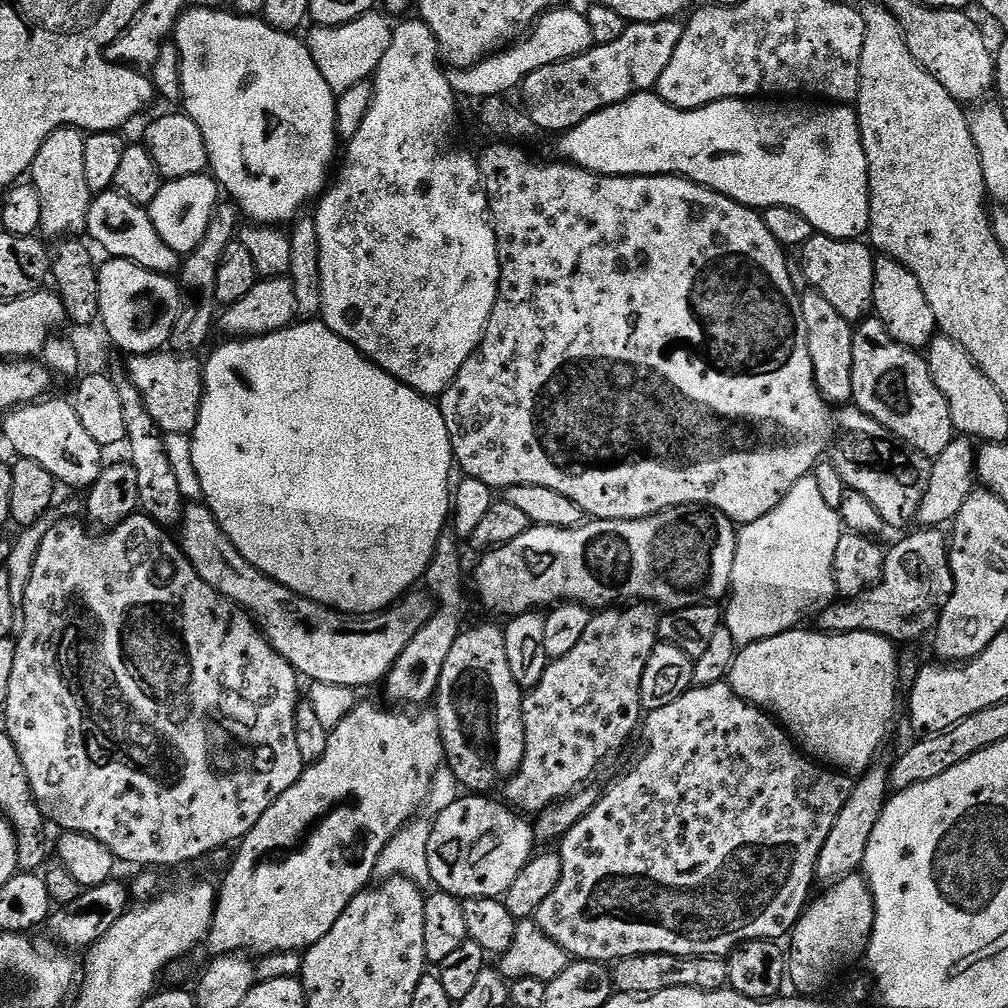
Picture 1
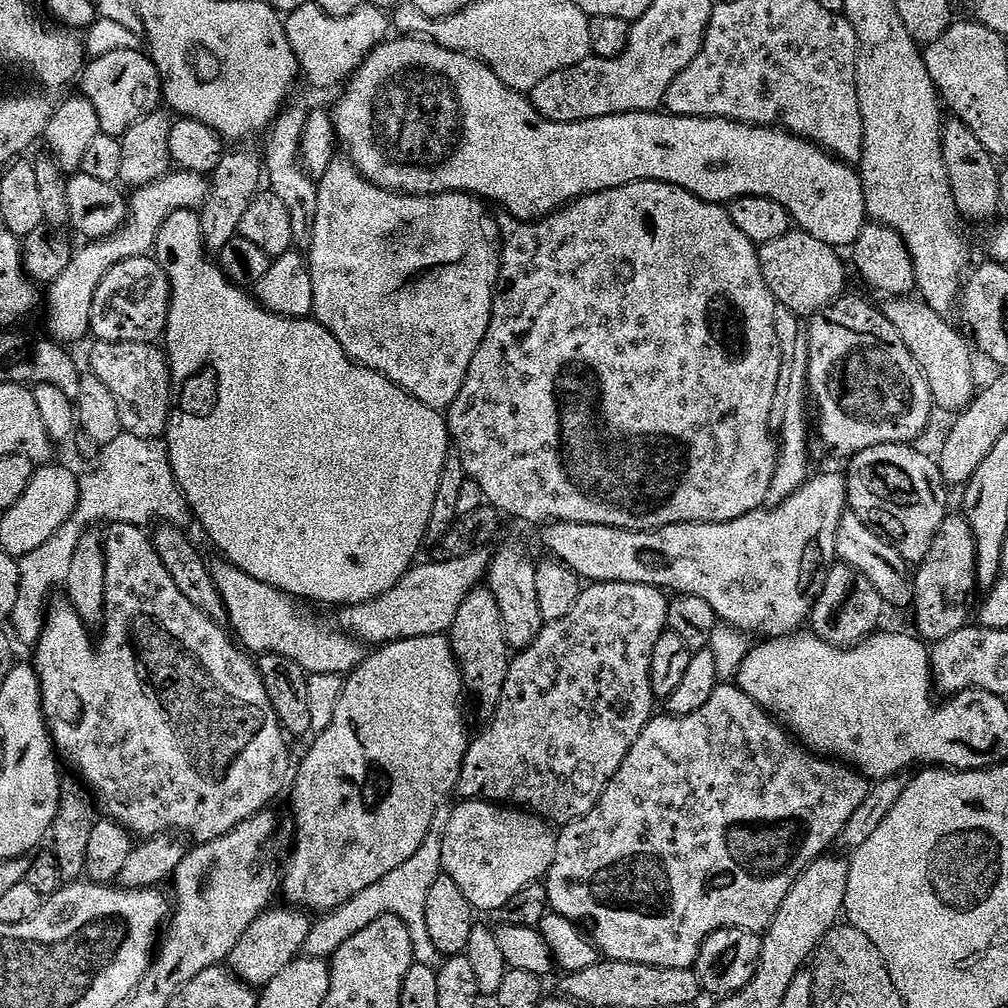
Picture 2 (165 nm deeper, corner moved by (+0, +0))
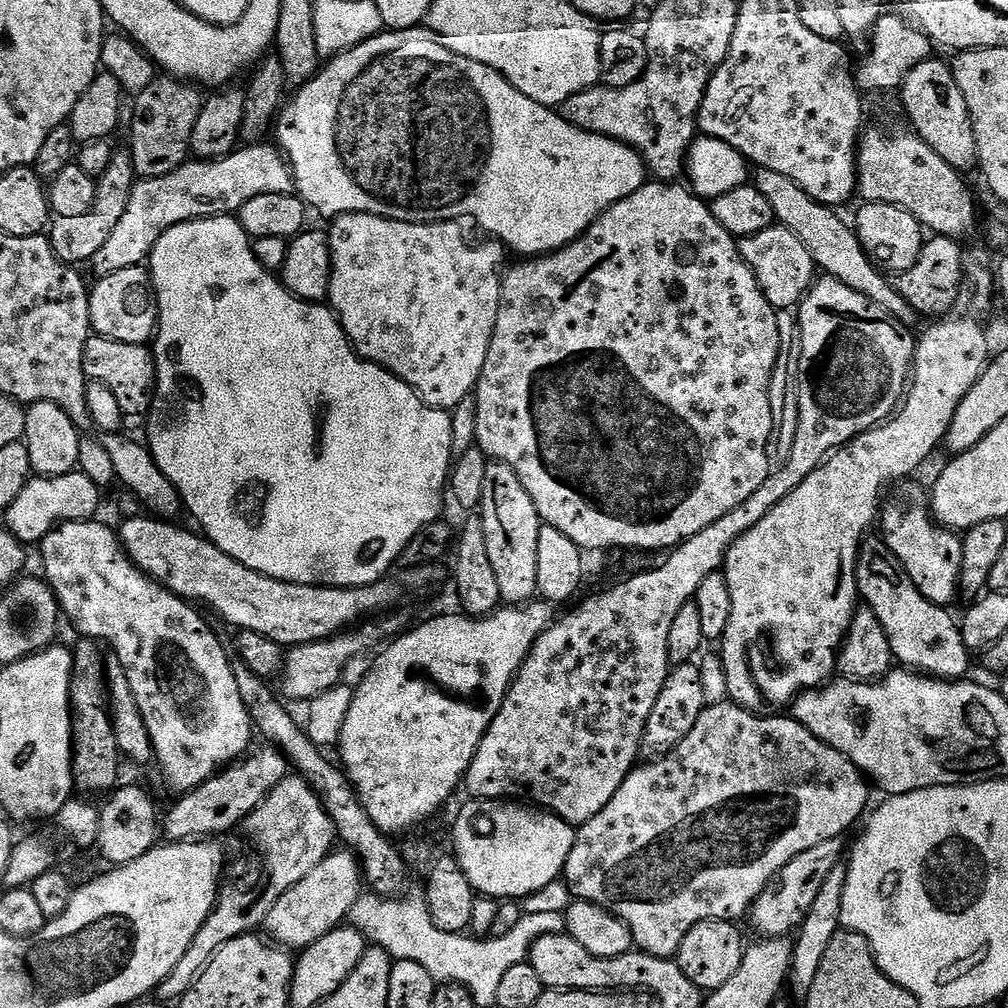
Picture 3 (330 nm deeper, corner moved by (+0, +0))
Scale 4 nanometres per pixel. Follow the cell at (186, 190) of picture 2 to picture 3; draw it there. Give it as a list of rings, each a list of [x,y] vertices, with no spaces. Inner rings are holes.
[[[256,142],[246,146],[250,148],[237,147],[228,156],[192,158],[179,164],[172,172],[137,179],[132,185],[132,193],[126,202],[122,218],[119,219],[118,226],[114,226],[114,234],[106,238],[106,246],[102,246],[102,250],[98,250],[98,254],[90,261],[90,268],[96,271],[95,275],[109,276],[118,270],[143,265],[151,257],[158,238],[162,238],[166,230],[185,224],[187,220],[203,220],[206,216],[227,216],[239,213],[240,208],[246,206],[246,202],[250,202],[250,198],[258,194],[293,194],[292,169],[284,153],[271,143],[270,145],[262,143]]]

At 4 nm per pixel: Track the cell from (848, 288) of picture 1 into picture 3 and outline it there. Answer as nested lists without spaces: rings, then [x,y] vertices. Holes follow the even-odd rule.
[[[773,223],[772,227],[758,234],[743,237],[738,247],[740,257],[754,274],[766,302],[770,302],[774,309],[795,309],[817,279],[818,269],[810,253],[799,238],[780,223]]]

